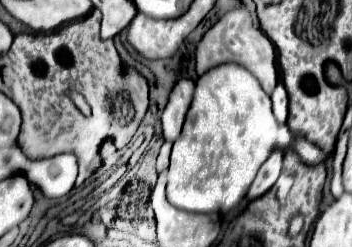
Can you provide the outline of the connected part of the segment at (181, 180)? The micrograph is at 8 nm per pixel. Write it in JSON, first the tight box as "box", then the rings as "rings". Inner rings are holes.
{"box":[167,62,331,212],"rings":[[[233,62],[219,64],[199,76],[195,84],[183,132],[175,140],[171,152],[167,200],[175,208],[187,212],[229,212],[243,200],[259,166],[267,160],[273,148],[283,152],[287,148],[295,148],[307,166],[317,166],[331,156],[319,146],[291,136],[287,126],[277,124],[271,112],[271,98],[247,68]],[[253,148],[257,150],[251,152]]]}

